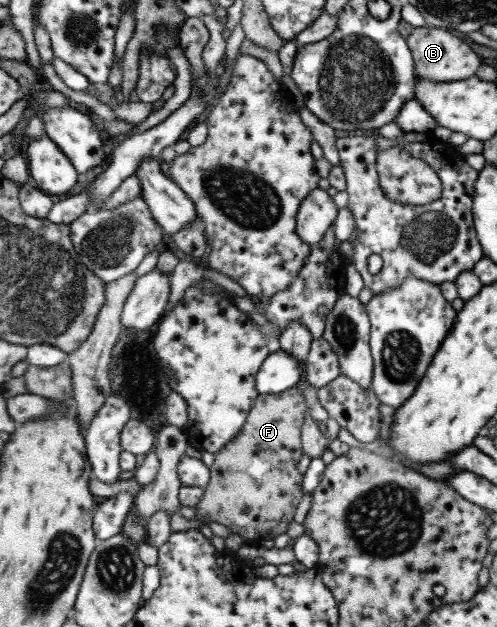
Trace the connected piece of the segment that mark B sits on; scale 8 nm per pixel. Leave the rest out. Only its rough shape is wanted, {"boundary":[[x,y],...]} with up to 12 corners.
{"boundary":[[427,25],[406,43],[414,74],[469,78],[480,58],[458,36]]}

